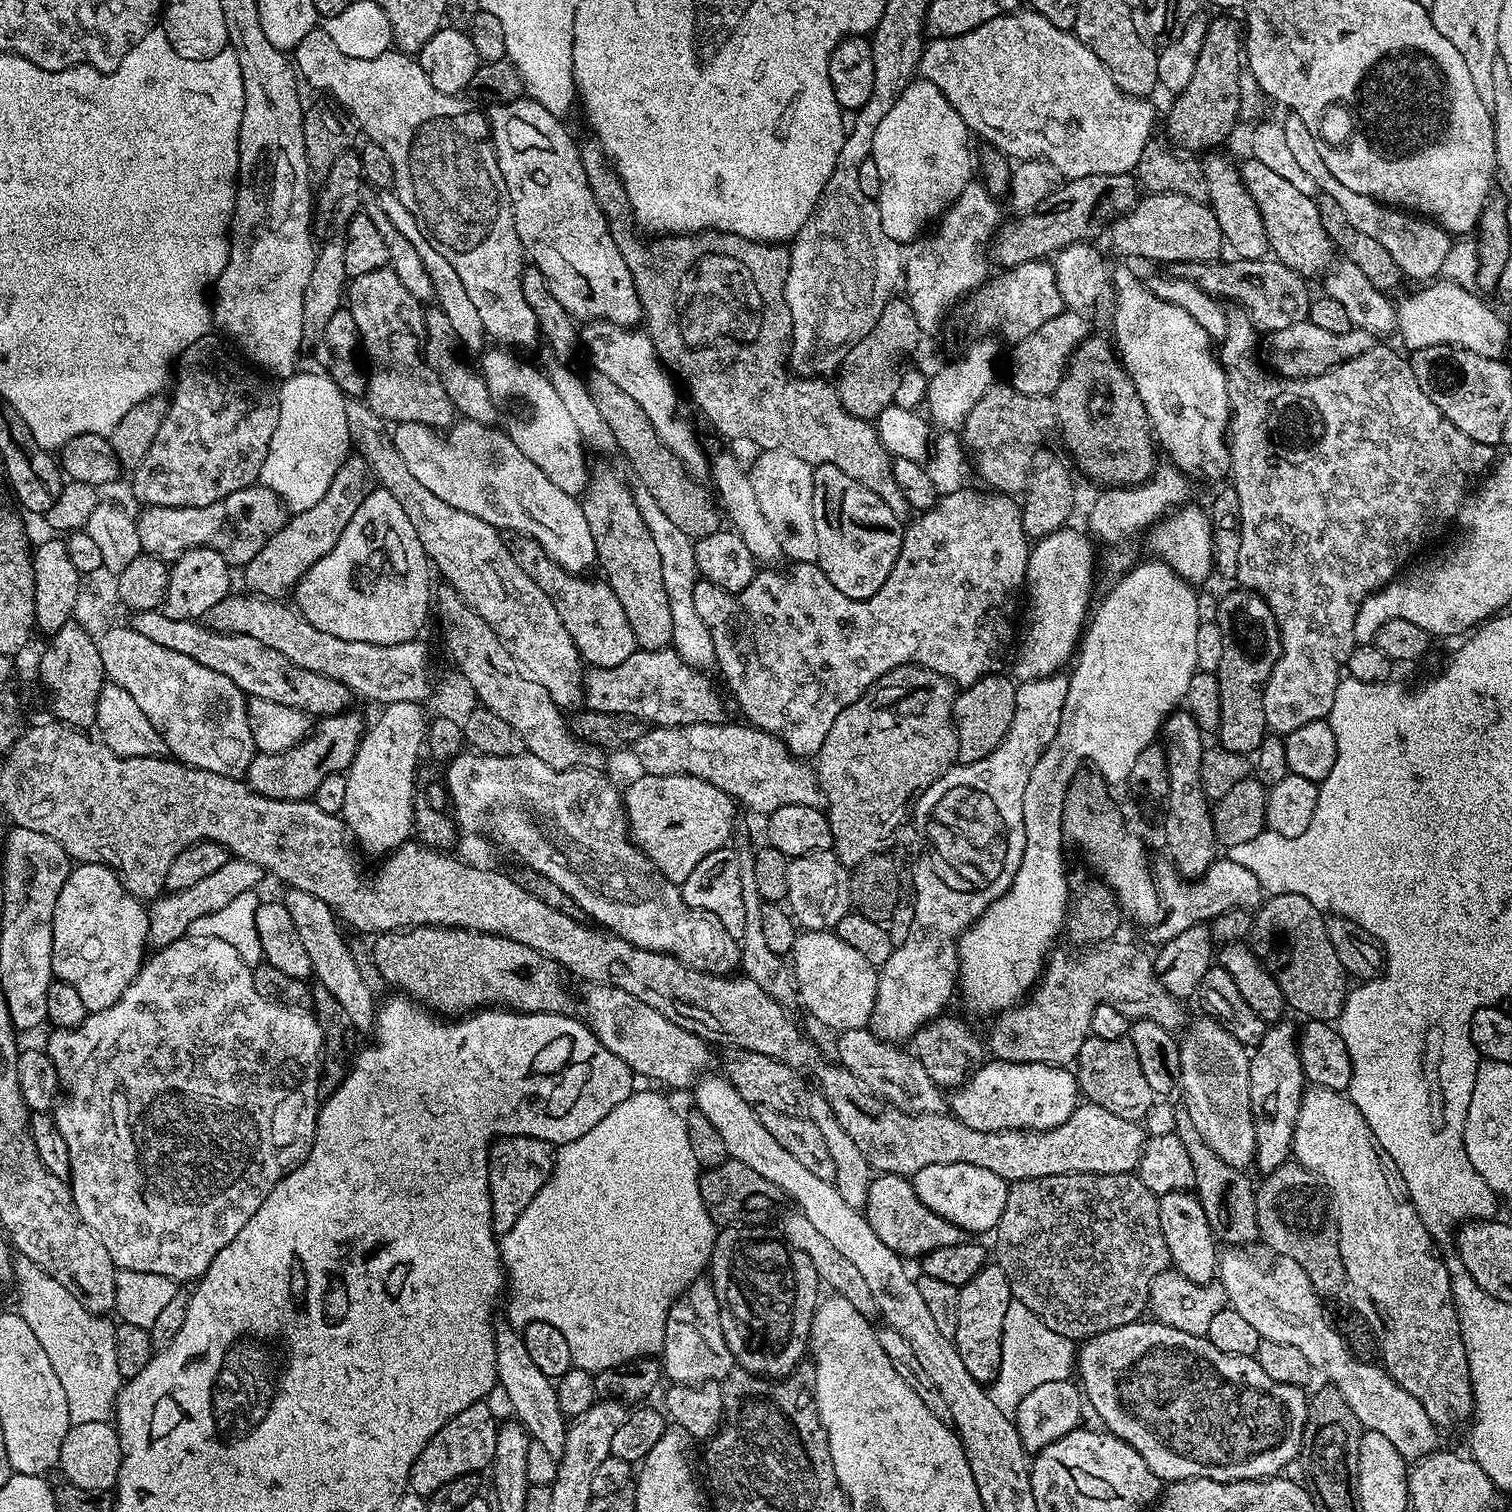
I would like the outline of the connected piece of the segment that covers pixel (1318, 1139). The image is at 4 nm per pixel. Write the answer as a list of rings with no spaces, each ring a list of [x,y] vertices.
[[[1317,1084],[1305,1087],[1304,1094],[1300,1098],[1300,1109],[1298,1110],[1298,1118],[1294,1126],[1294,1134],[1292,1135],[1292,1156],[1295,1163],[1308,1169],[1309,1172],[1315,1174],[1321,1185],[1326,1189],[1327,1199],[1330,1201],[1330,1212],[1338,1226],[1338,1238],[1340,1239],[1340,1253],[1342,1254],[1342,1266],[1344,1267],[1344,1278],[1347,1287],[1352,1287],[1352,1292],[1356,1297],[1353,1298],[1352,1304],[1356,1307],[1356,1312],[1372,1327],[1372,1332],[1376,1335],[1376,1344],[1380,1347],[1379,1359],[1382,1361],[1384,1371],[1391,1374],[1394,1382],[1398,1382],[1398,1386],[1402,1386],[1402,1390],[1406,1390],[1414,1396],[1422,1404],[1426,1410],[1426,1414],[1430,1414],[1430,1418],[1438,1426],[1444,1424],[1456,1424],[1459,1420],[1467,1421],[1473,1415],[1474,1405],[1472,1403],[1472,1380],[1468,1376],[1468,1355],[1464,1349],[1464,1339],[1460,1333],[1460,1323],[1458,1322],[1458,1314],[1456,1307],[1452,1301],[1452,1283],[1450,1282],[1450,1274],[1448,1273],[1448,1265],[1443,1259],[1436,1257],[1436,1252],[1432,1249],[1432,1236],[1429,1225],[1422,1222],[1422,1218],[1418,1214],[1418,1210],[1412,1205],[1410,1194],[1406,1190],[1406,1182],[1402,1178],[1400,1168],[1396,1164],[1396,1157],[1385,1152],[1381,1148],[1379,1142],[1374,1138],[1374,1130],[1370,1130],[1370,1126],[1366,1122],[1366,1118],[1362,1118],[1362,1114],[1358,1110],[1358,1106],[1344,1092],[1335,1092],[1329,1088],[1323,1088]]]

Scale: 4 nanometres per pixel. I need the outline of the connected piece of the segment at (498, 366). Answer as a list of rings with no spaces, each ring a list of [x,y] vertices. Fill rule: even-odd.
[[[485,347],[479,353],[481,356],[480,365],[478,364],[478,371],[490,390],[492,400],[497,404],[503,404],[507,399],[522,400],[530,404],[528,418],[512,420],[506,425],[511,440],[563,493],[575,497],[583,495],[587,491],[590,464],[586,462],[586,450],[577,425],[550,384],[549,375],[541,371],[535,363],[532,365],[519,360],[515,356],[517,353],[507,347],[492,347],[496,348]]]

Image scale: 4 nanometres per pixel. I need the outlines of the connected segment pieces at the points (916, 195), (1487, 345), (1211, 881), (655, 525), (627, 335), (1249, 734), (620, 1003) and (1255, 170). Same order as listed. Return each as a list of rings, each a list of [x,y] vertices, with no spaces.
[[[916,78],[899,89],[890,114],[878,122],[870,157],[882,178],[878,203],[886,238],[907,245],[960,197],[974,176],[974,152],[972,156],[968,149],[968,136],[966,122],[934,82]]]
[[[1444,278],[1417,288],[1420,289],[1413,296],[1395,301],[1398,332],[1404,335],[1409,349],[1449,344],[1455,348],[1470,349],[1491,360],[1501,360],[1506,356],[1510,344],[1507,324],[1482,299],[1470,292],[1469,287]]]
[[[1167,858],[1155,861],[1154,875],[1156,889],[1160,895],[1162,915],[1155,925],[1157,941],[1178,938],[1182,930],[1190,930],[1190,926],[1212,921],[1218,914],[1235,908],[1249,910],[1259,909],[1262,903],[1262,889],[1258,878],[1231,858],[1217,858],[1211,866],[1195,880],[1183,879],[1176,871],[1176,865]]]
[[[636,480],[630,487],[634,494],[635,505],[642,514],[643,522],[646,523],[661,559],[662,582],[665,583],[666,596],[670,599],[670,616],[673,623],[671,647],[692,668],[708,670],[709,667],[711,669],[716,662],[714,642],[711,641],[710,630],[699,617],[694,603],[694,586],[700,579],[697,559],[694,558],[695,543],[659,509],[658,502],[651,497],[650,490],[647,490],[646,486]]]
[[[597,320],[583,325],[582,344],[583,347],[584,344],[588,347],[588,352],[592,355],[591,367],[606,374],[606,378],[613,382],[618,382],[618,386],[622,386],[622,390],[626,390],[626,394],[638,402],[646,418],[650,418],[660,441],[682,461],[684,468],[697,478],[707,477],[710,472],[709,453],[704,453],[691,422],[676,416],[676,411],[680,408],[680,396],[672,385],[673,377],[660,363],[660,357],[652,347],[652,339],[648,337],[647,331],[626,330],[617,324]]]
[[[1243,586],[1237,589],[1237,592],[1223,593],[1220,596],[1220,609],[1216,615],[1216,623],[1222,630],[1222,666],[1218,666],[1215,672],[1222,698],[1218,744],[1226,750],[1252,754],[1264,741],[1268,728],[1264,713],[1264,687],[1280,657],[1280,627],[1275,614],[1272,613],[1272,607],[1259,592],[1251,591]]]
[[[593,983],[585,988],[588,989],[584,992],[584,1000],[582,996],[582,1012],[588,1015],[586,1023],[610,1054],[622,1058],[637,1077],[645,1076],[672,1088],[691,1089],[695,1085],[708,1064],[709,1045],[701,1037],[683,1023],[658,1014],[654,1006],[638,1002],[638,998],[626,994],[626,990]]]
[[[1246,158],[1242,162],[1239,161],[1238,167],[1250,198],[1254,198],[1258,206],[1258,214],[1262,214],[1271,255],[1305,278],[1316,275],[1319,277],[1327,272],[1333,263],[1334,247],[1331,238],[1322,226],[1316,200],[1302,194],[1297,187],[1286,182],[1281,175],[1274,174],[1263,162]]]

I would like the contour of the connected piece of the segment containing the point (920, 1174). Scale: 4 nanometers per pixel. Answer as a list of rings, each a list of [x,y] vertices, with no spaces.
[[[935,1164],[918,1170],[910,1179],[914,1194],[918,1194],[918,1198],[922,1200],[922,1206],[954,1222],[963,1228],[965,1233],[991,1233],[996,1223],[1002,1218],[1009,1181],[998,1178],[998,1174],[993,1174],[990,1170],[982,1170],[982,1166]]]

